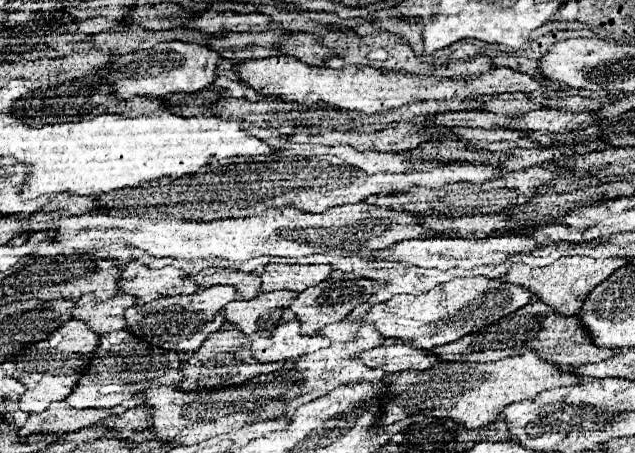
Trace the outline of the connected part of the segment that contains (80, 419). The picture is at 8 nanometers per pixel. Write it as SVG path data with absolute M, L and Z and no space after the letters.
M55 402L43 414L49 420L49 424L47 424L49 432L55 430L57 434L77 432L77 430L93 426L105 418L105 410L73 410L67 406L67 402Z

